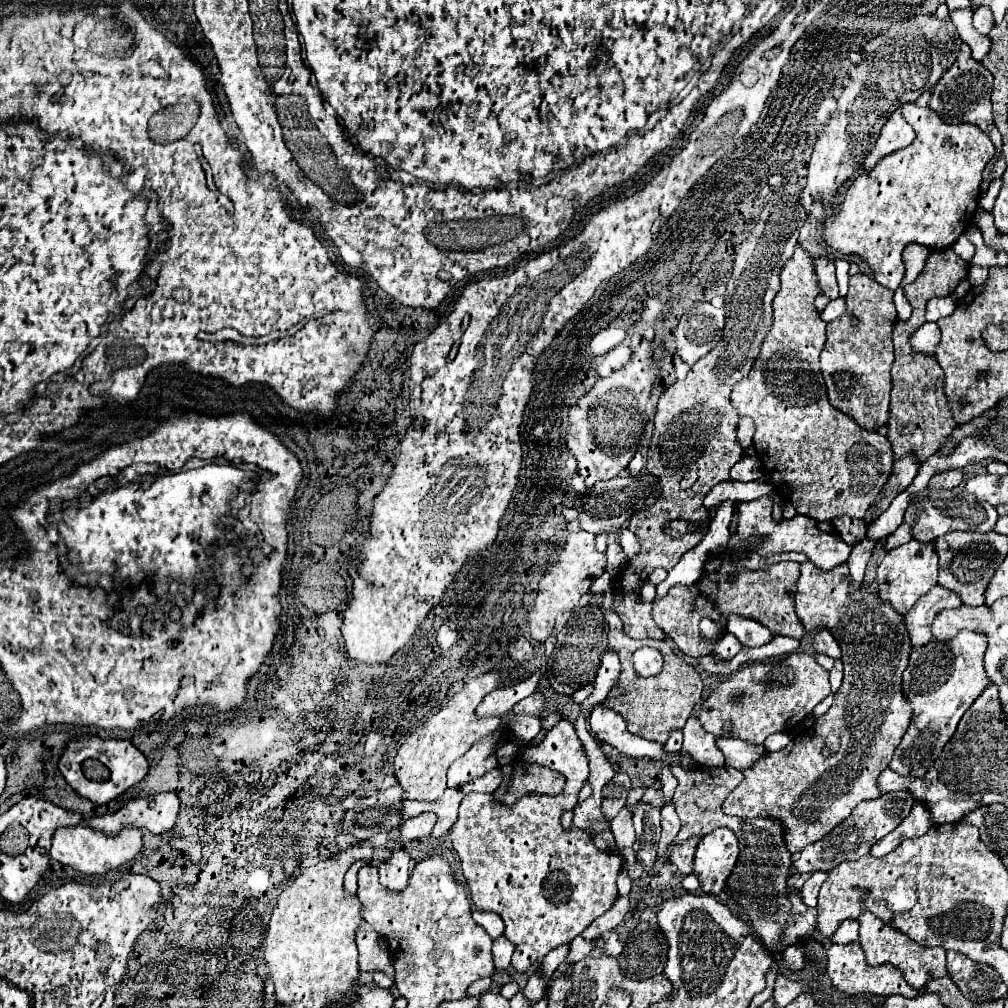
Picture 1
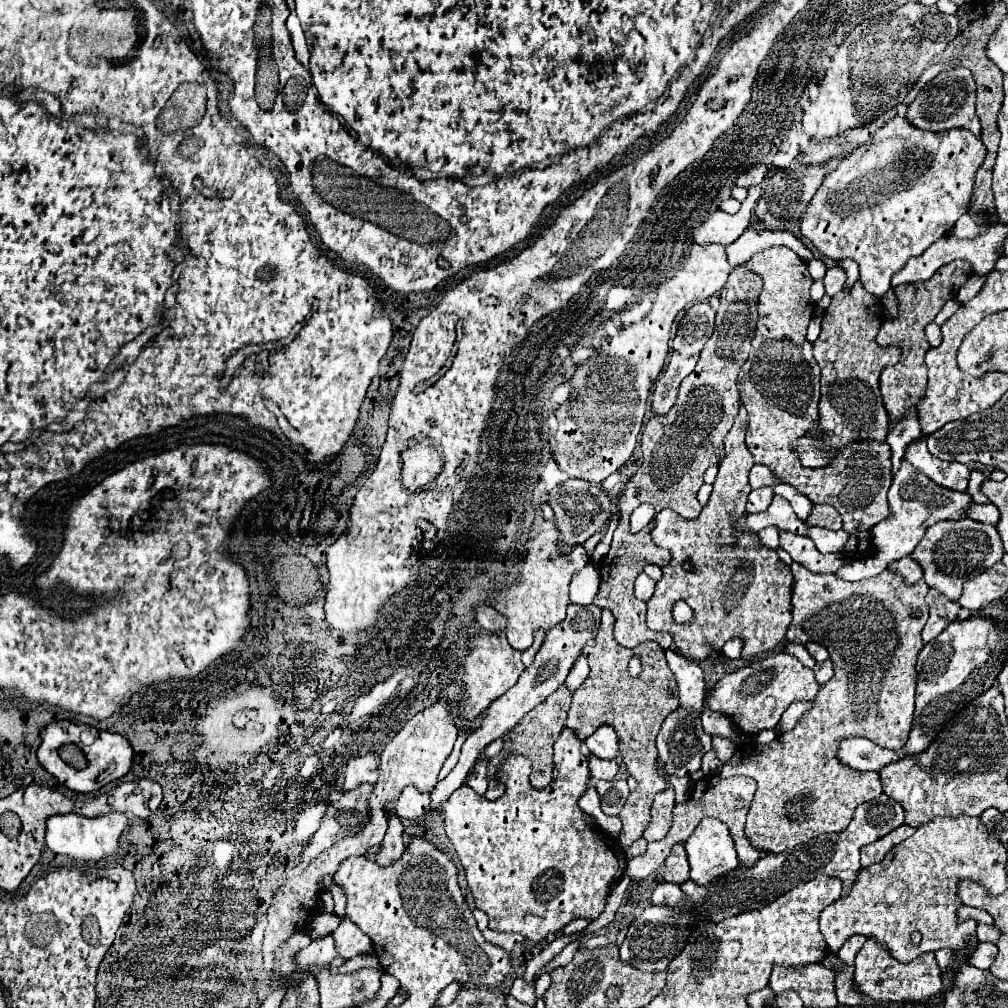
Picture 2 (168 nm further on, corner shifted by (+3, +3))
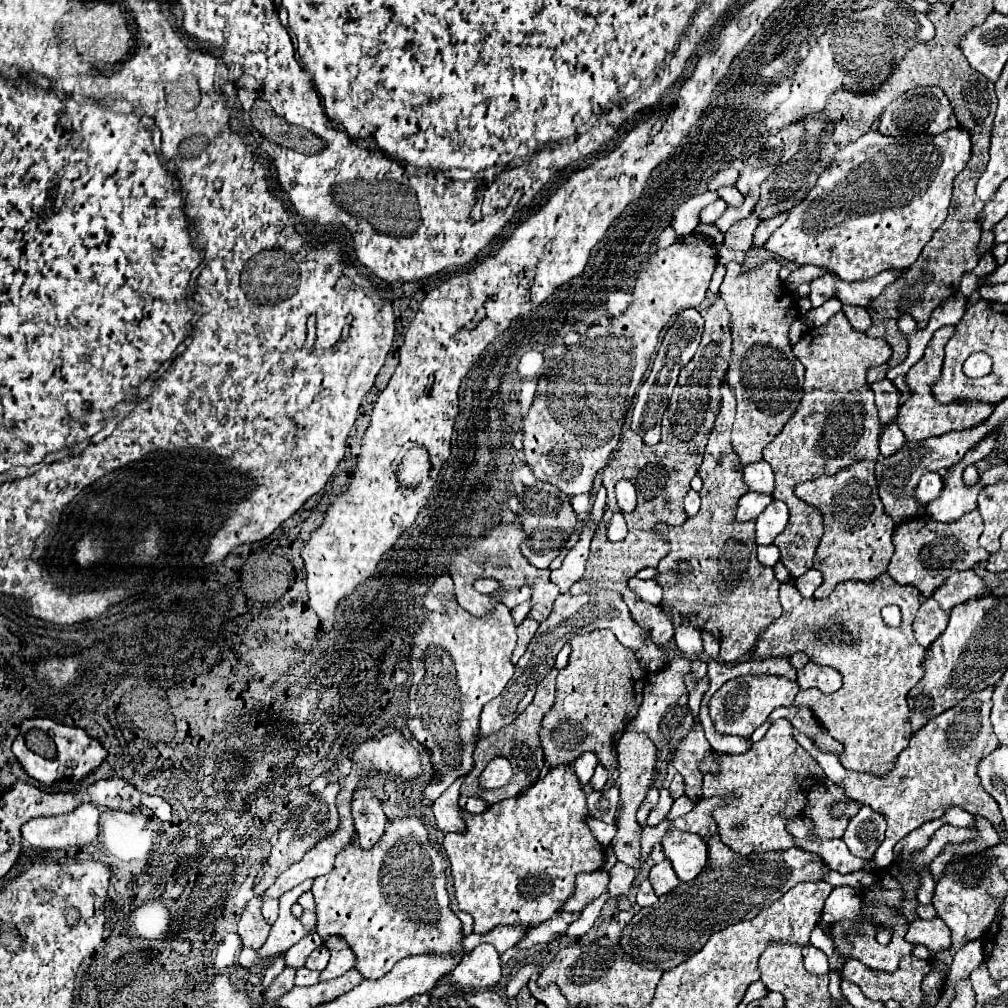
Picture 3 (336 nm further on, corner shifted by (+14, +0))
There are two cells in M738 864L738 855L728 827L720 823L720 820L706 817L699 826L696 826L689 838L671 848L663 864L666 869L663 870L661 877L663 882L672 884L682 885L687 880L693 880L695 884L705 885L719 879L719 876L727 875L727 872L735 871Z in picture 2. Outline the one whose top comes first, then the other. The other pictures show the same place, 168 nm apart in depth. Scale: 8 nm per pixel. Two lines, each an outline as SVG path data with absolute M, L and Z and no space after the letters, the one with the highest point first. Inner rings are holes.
M704 818L683 844L695 884L711 883L739 864L731 832L715 818Z
M683 843L675 844L671 848L663 865L666 868L661 874L663 882L682 885L687 880L691 880L688 855L686 855Z

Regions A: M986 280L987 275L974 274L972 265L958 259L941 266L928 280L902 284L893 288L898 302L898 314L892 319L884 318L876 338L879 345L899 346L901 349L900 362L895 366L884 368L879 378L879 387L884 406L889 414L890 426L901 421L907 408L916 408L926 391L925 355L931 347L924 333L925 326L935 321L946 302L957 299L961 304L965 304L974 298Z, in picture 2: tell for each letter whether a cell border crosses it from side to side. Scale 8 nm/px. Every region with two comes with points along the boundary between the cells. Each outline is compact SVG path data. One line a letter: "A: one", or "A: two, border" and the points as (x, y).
A: two, border (972, 272), (956, 292), (957, 298)

